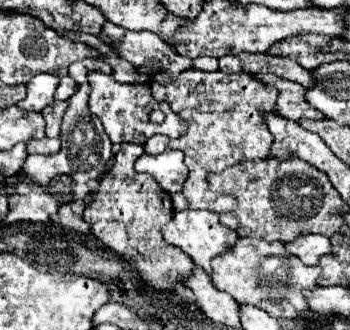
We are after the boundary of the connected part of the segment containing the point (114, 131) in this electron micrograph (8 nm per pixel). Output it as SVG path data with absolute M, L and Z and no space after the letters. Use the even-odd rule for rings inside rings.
M91 71L87 77L89 77L89 85L91 85L89 111L101 119L101 123L103 123L109 139L113 141L113 145L119 145L123 141L145 145L145 141L155 133L177 137L185 131L185 123L181 121L181 117L177 117L165 101L155 101L151 97L151 89L149 89L147 83L125 85L125 83L117 83L111 75L103 75L99 71ZM155 109L165 113L163 123L153 123L149 119L149 113L155 111Z

